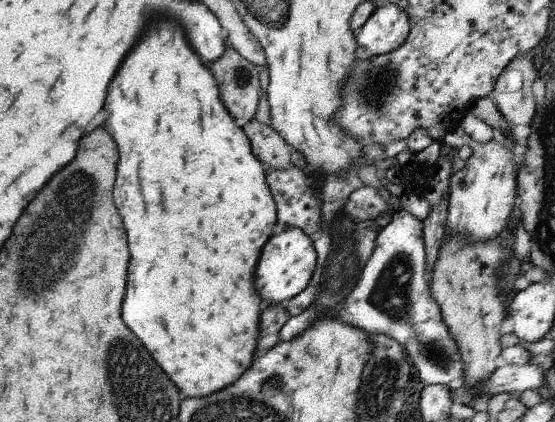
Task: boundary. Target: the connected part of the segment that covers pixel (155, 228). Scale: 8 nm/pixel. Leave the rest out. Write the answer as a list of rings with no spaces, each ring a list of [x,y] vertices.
[[[161,21],[161,33],[159,25],[153,25],[141,41],[127,53],[127,57],[121,61],[117,73],[113,75],[107,97],[105,97],[105,129],[119,145],[119,167],[117,177],[113,185],[113,203],[117,205],[129,239],[129,265],[127,265],[127,285],[125,285],[125,297],[121,305],[121,319],[123,323],[133,331],[133,335],[145,345],[145,349],[151,353],[151,357],[157,361],[157,365],[165,371],[165,375],[173,381],[173,385],[179,389],[183,397],[205,397],[211,395],[239,379],[239,375],[247,370],[255,359],[255,343],[257,343],[257,327],[259,326],[259,295],[253,287],[253,271],[259,257],[261,247],[269,240],[271,229],[276,224],[276,209],[273,197],[265,183],[265,168],[251,153],[249,139],[245,137],[242,127],[234,123],[229,111],[223,108],[219,99],[219,89],[215,85],[215,77],[209,73],[209,69],[199,63],[199,59],[193,55],[193,51],[187,47],[185,37],[181,29],[171,21]]]

